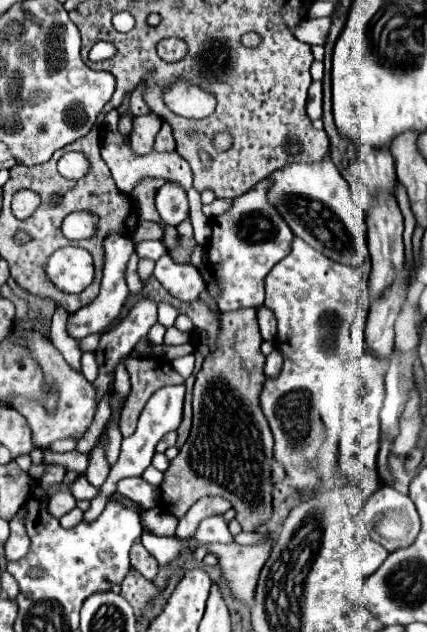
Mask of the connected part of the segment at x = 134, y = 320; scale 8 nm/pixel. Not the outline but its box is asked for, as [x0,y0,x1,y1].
[95,298,157,398]

